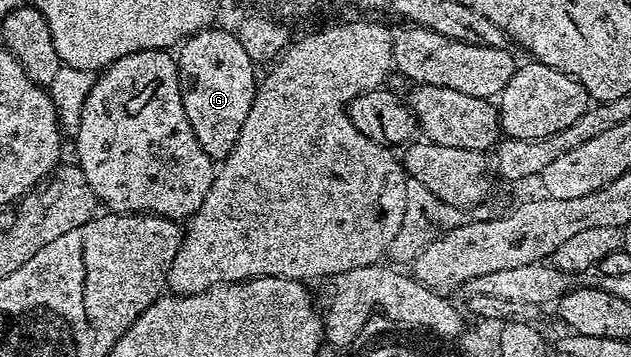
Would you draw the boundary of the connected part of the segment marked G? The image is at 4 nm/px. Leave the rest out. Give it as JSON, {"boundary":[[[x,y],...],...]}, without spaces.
{"boundary":[[[213,25],[184,40],[179,44],[175,61],[180,70],[180,92],[182,105],[186,109],[186,121],[190,121],[190,129],[194,129],[194,137],[198,137],[198,145],[202,145],[204,152],[214,161],[223,161],[234,149],[238,133],[242,133],[242,125],[246,125],[250,105],[254,105],[258,86],[257,64],[253,63],[250,53],[242,49],[239,34],[232,32],[231,35],[223,31],[220,25]]]}

